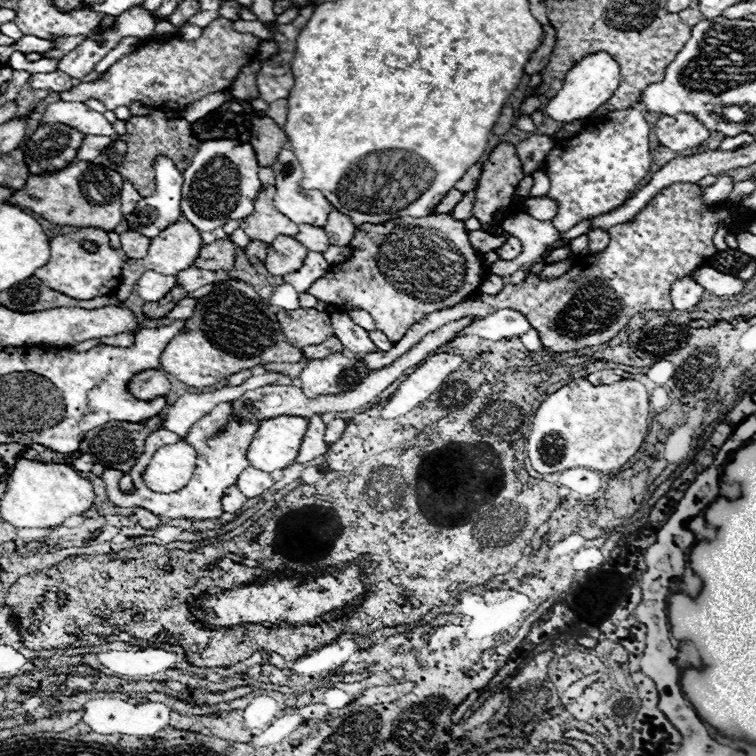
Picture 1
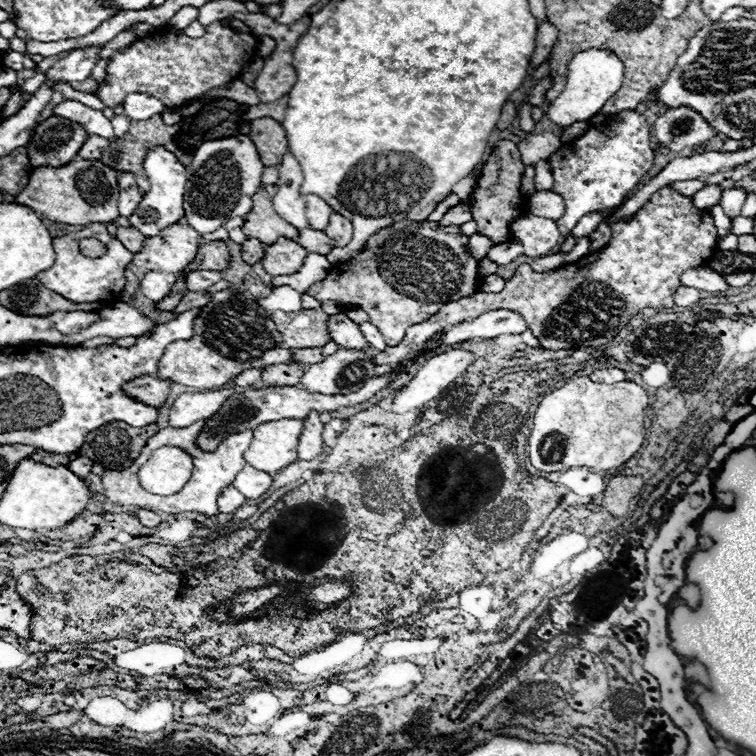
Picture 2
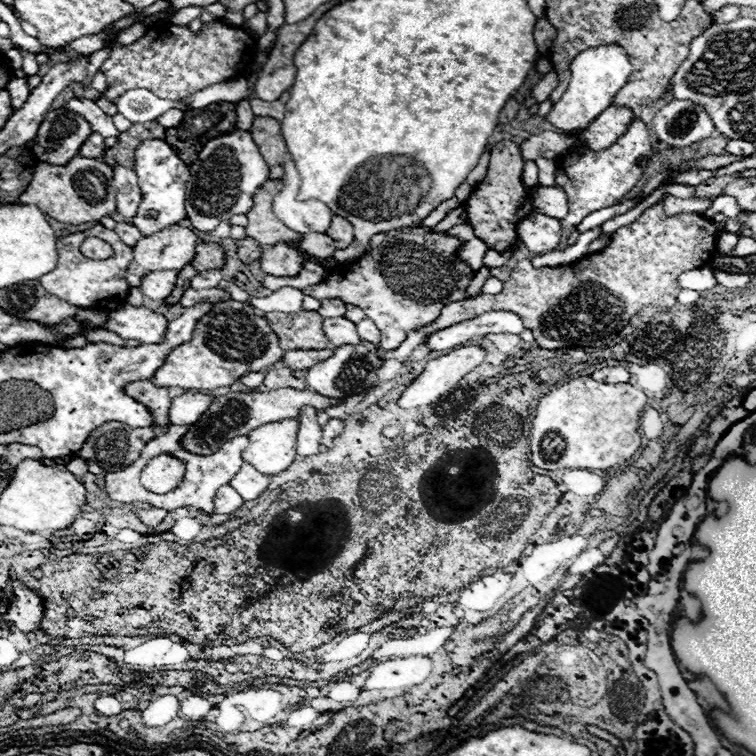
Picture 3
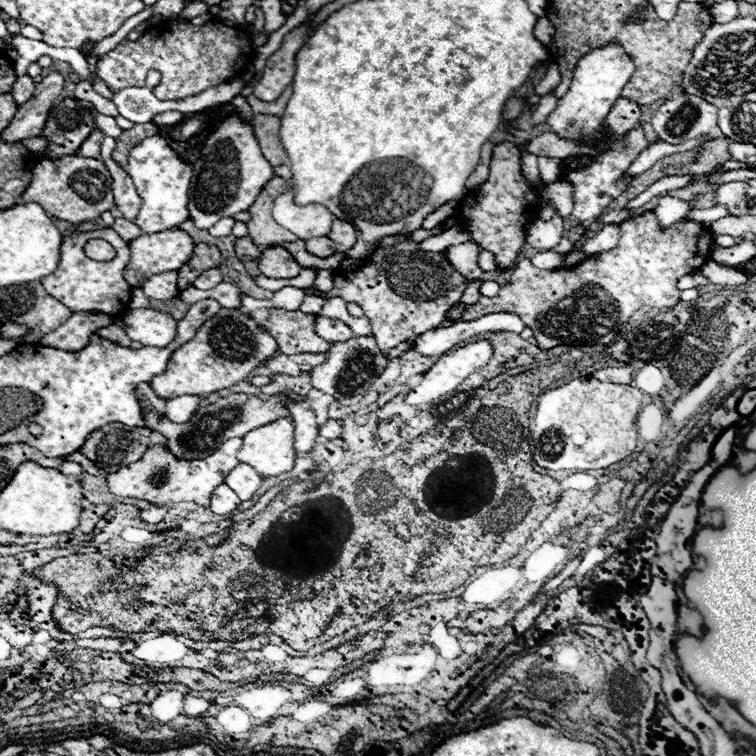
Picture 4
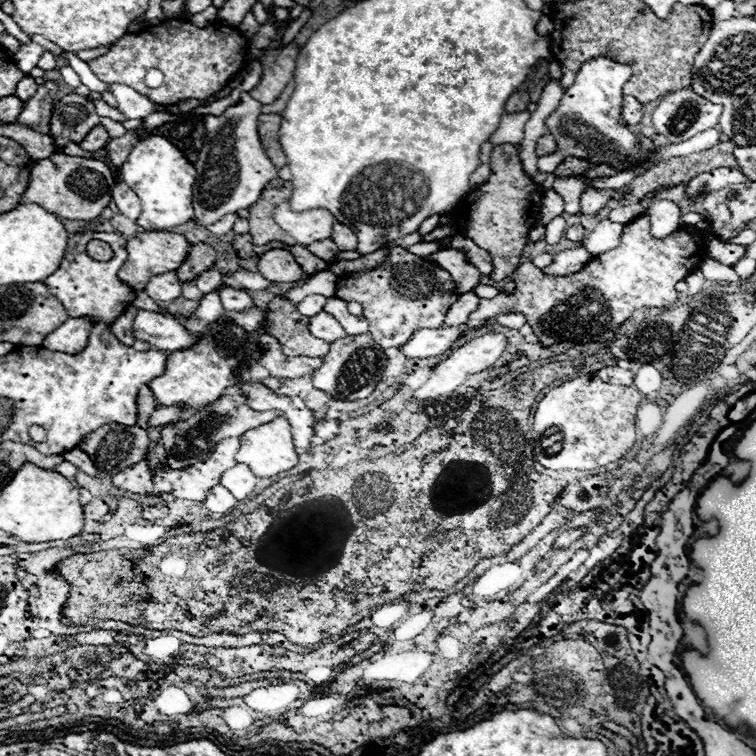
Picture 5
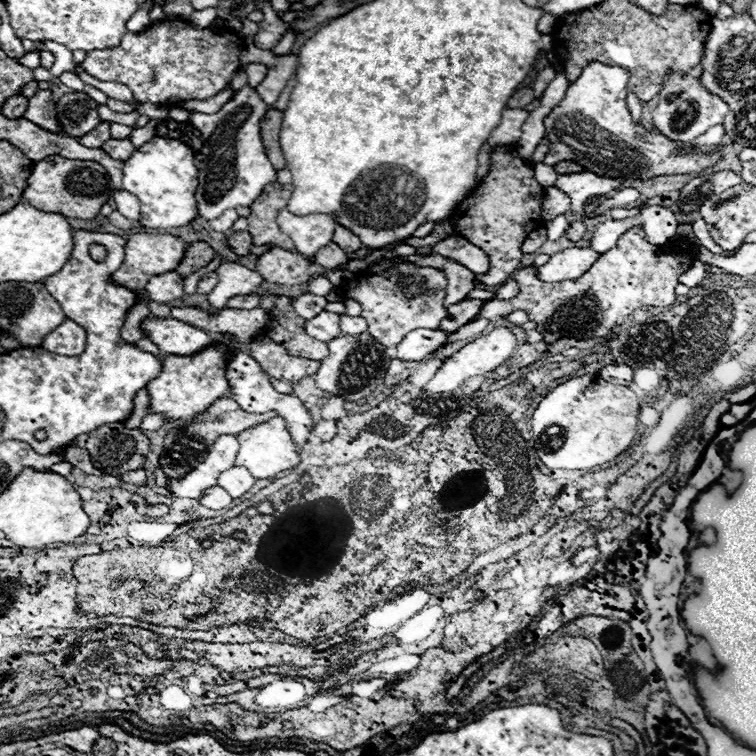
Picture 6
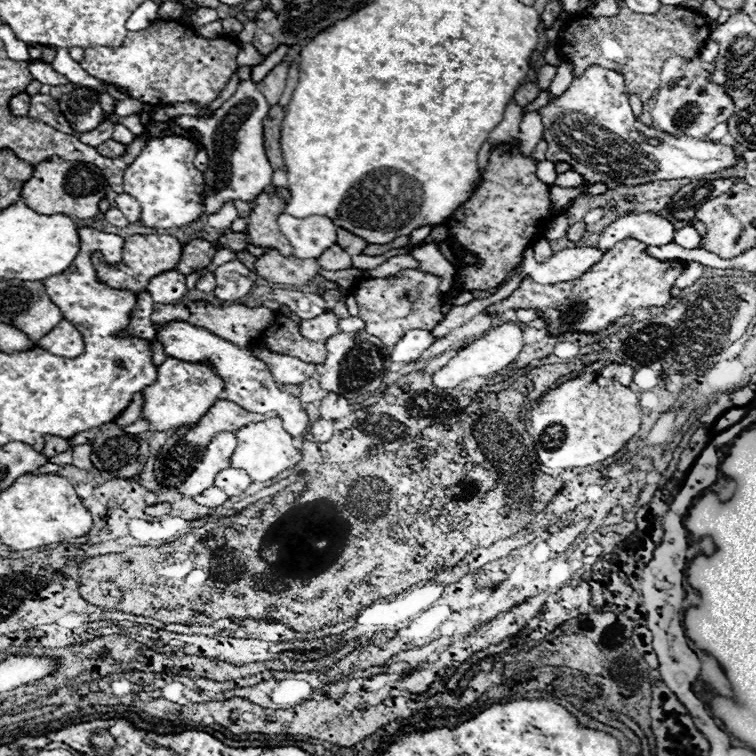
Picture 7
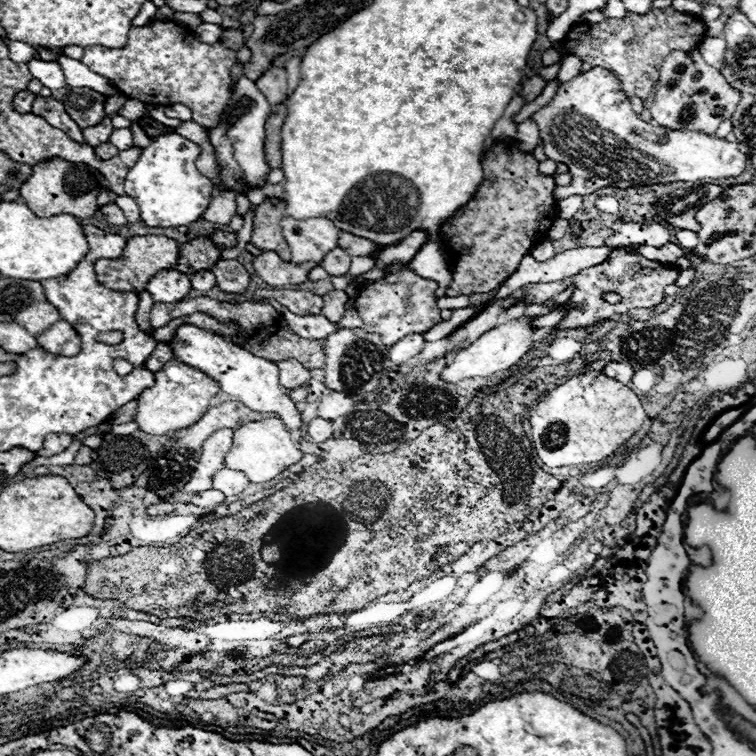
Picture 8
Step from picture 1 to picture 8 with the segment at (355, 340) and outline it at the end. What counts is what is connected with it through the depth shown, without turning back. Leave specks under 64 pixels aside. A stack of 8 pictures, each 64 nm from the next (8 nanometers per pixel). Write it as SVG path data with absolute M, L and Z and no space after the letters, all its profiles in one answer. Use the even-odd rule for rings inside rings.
M282 306L280 316L292 328L292 332L296 332L300 338L306 338L306 340L324 340L330 332L336 330L336 324L328 322L326 316L322 316L322 314L298 316Z

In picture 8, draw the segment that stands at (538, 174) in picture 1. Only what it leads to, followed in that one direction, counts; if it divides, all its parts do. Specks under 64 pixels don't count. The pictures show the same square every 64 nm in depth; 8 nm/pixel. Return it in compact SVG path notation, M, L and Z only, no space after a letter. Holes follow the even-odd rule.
M592 68L590 72L582 72L576 78L568 80L558 88L554 98L538 110L532 120L540 128L540 140L546 148L546 158L554 162L564 162L572 176L570 186L556 188L556 200L564 196L588 196L594 194L598 188L612 186L612 188L638 188L638 186L652 186L652 184L668 184L668 182L698 182L704 178L720 180L740 176L748 164L750 156L740 150L736 142L728 142L724 138L716 138L704 132L692 130L672 130L664 126L650 126L648 122L640 120L640 116L630 108L628 96L622 92L620 80L606 68Z

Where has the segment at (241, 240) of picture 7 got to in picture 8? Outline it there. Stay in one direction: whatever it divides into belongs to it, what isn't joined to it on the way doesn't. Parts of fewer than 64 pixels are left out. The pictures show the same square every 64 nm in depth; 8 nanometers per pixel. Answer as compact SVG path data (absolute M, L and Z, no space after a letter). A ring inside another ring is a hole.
M216 230L214 234L210 234L210 240L212 240L218 248L234 248L234 246L236 246L236 234L234 234L234 232Z

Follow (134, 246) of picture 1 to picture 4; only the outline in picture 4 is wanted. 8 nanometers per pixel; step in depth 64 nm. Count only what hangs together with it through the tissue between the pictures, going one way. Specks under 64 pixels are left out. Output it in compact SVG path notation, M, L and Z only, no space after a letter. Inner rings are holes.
M116 218L114 224L112 224L112 230L116 230L126 242L130 242L130 240L134 240L136 236L142 234L140 228L136 228L136 224L134 224L134 222L128 222L126 218Z

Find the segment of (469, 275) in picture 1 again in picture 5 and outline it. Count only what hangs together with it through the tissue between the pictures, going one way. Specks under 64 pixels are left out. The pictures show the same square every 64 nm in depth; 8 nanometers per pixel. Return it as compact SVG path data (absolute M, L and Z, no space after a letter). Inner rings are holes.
M400 246L392 248L386 260L374 270L340 278L336 284L336 296L340 300L360 302L364 306L370 334L384 350L406 344L412 332L420 328L442 328L450 304L456 302L456 296L450 294L454 288L450 274L432 262L424 262L420 256L408 254Z

